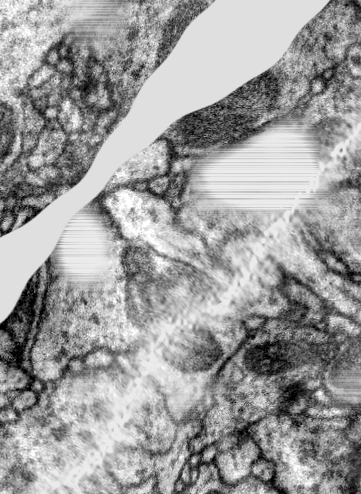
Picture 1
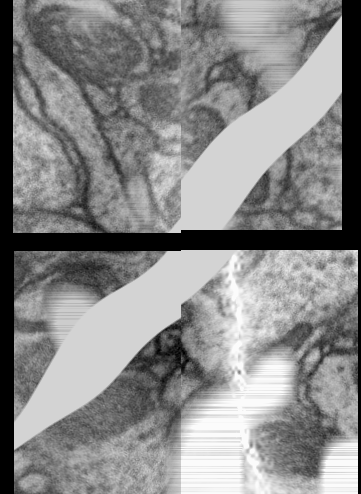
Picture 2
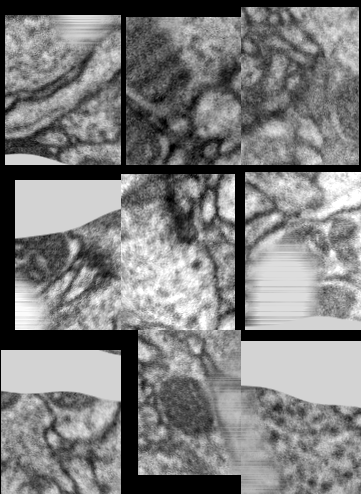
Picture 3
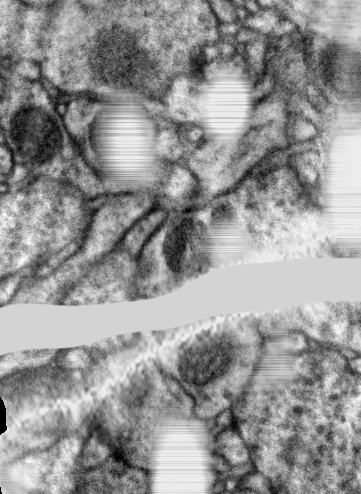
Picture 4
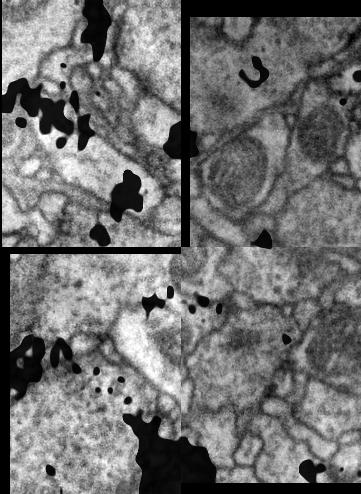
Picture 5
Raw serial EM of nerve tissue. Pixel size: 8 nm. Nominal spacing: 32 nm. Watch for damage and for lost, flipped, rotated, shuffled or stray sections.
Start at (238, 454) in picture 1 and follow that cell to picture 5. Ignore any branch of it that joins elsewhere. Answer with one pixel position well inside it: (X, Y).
(217, 430)

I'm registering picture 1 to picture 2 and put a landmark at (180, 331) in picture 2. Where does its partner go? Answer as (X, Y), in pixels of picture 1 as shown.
(185, 201)

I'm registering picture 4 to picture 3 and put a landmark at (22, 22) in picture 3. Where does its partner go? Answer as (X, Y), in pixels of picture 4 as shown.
(15, 199)

